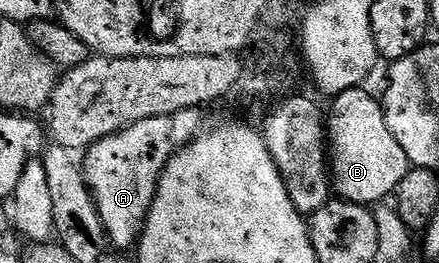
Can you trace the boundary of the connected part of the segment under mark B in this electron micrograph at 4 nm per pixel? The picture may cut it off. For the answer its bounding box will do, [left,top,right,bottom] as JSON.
[325,88,411,206]

